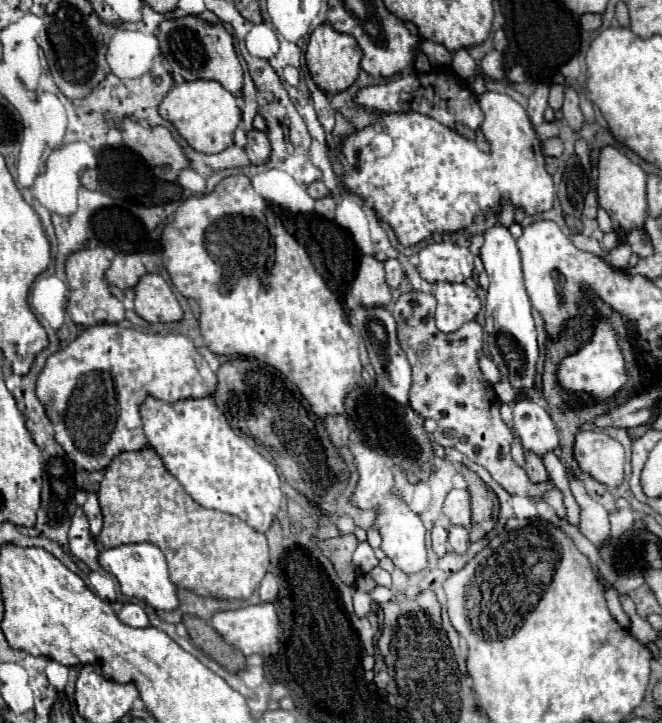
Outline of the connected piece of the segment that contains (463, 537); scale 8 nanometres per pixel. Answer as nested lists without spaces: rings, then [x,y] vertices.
[[[452,525],[448,529],[448,543],[450,543],[450,551],[464,555],[468,549],[468,531],[464,527],[456,527]]]

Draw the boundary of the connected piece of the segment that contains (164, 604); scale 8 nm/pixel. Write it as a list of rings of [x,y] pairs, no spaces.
[[[134,543],[134,545],[120,545],[114,549],[104,549],[100,553],[100,565],[110,575],[114,575],[120,583],[120,591],[128,597],[136,597],[146,601],[150,607],[158,611],[174,611],[180,607],[180,597],[176,585],[168,577],[168,567],[162,551],[150,543]]]

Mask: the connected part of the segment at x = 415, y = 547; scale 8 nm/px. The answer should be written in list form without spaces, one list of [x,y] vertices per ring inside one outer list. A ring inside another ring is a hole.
[[[350,443],[350,451],[354,453],[356,459],[356,469],[360,473],[358,487],[352,495],[352,501],[360,509],[378,509],[378,517],[374,521],[374,527],[382,535],[382,549],[384,553],[394,561],[398,569],[404,573],[418,573],[428,565],[428,553],[426,553],[426,529],[416,513],[408,509],[408,505],[402,501],[398,493],[394,493],[394,477],[390,471],[388,461],[378,455],[376,451],[360,445],[360,443]]]

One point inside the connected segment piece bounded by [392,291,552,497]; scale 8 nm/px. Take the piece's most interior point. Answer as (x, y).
(449, 387)

